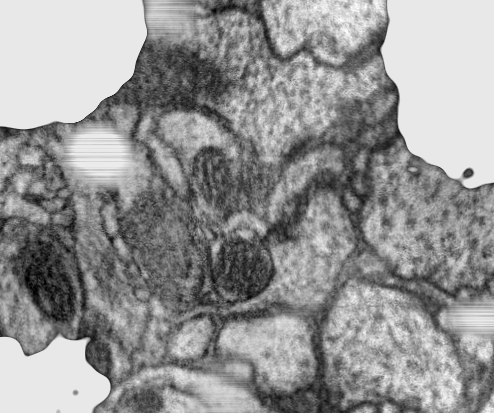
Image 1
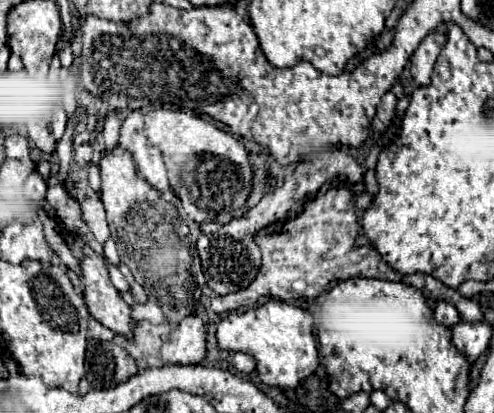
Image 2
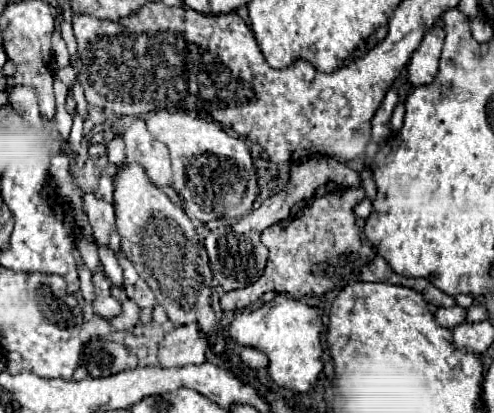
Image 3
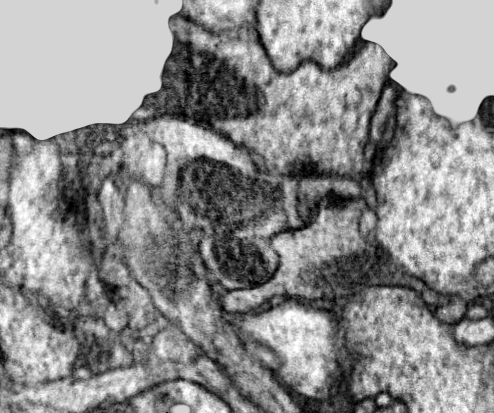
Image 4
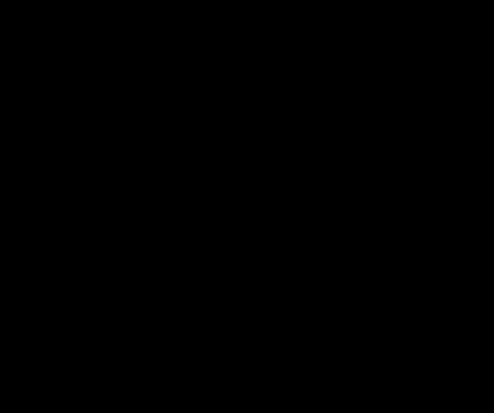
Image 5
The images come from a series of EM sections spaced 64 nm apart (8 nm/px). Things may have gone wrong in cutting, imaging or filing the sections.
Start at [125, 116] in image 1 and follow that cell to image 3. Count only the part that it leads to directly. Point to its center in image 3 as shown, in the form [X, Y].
[116, 153]

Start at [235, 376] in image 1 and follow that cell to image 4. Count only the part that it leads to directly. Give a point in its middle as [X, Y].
[262, 354]

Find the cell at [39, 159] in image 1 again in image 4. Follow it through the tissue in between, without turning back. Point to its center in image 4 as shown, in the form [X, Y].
[23, 143]

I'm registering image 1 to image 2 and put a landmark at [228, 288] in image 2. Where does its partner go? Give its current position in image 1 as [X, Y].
[238, 294]

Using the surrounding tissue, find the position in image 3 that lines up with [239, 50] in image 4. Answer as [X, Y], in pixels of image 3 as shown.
[232, 42]

